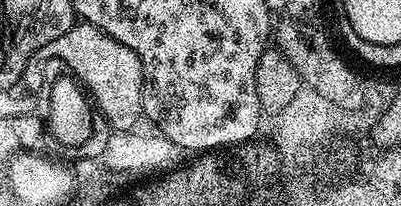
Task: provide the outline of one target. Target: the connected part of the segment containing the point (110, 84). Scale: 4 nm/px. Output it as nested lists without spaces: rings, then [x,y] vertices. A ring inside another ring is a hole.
[[[84,21],[78,22],[67,29],[63,37],[55,37],[55,41],[43,45],[43,49],[37,51],[36,61],[31,61],[25,67],[23,83],[24,86],[29,86],[26,88],[37,89],[33,87],[41,83],[41,67],[37,62],[45,63],[53,58],[62,59],[70,67],[69,71],[75,76],[77,83],[101,100],[106,115],[116,123],[117,129],[124,129],[133,123],[134,116],[141,108],[141,88],[145,86],[145,78],[139,57],[135,57],[135,53],[131,53],[127,45],[115,41],[115,37],[103,33],[103,29],[97,26]]]

